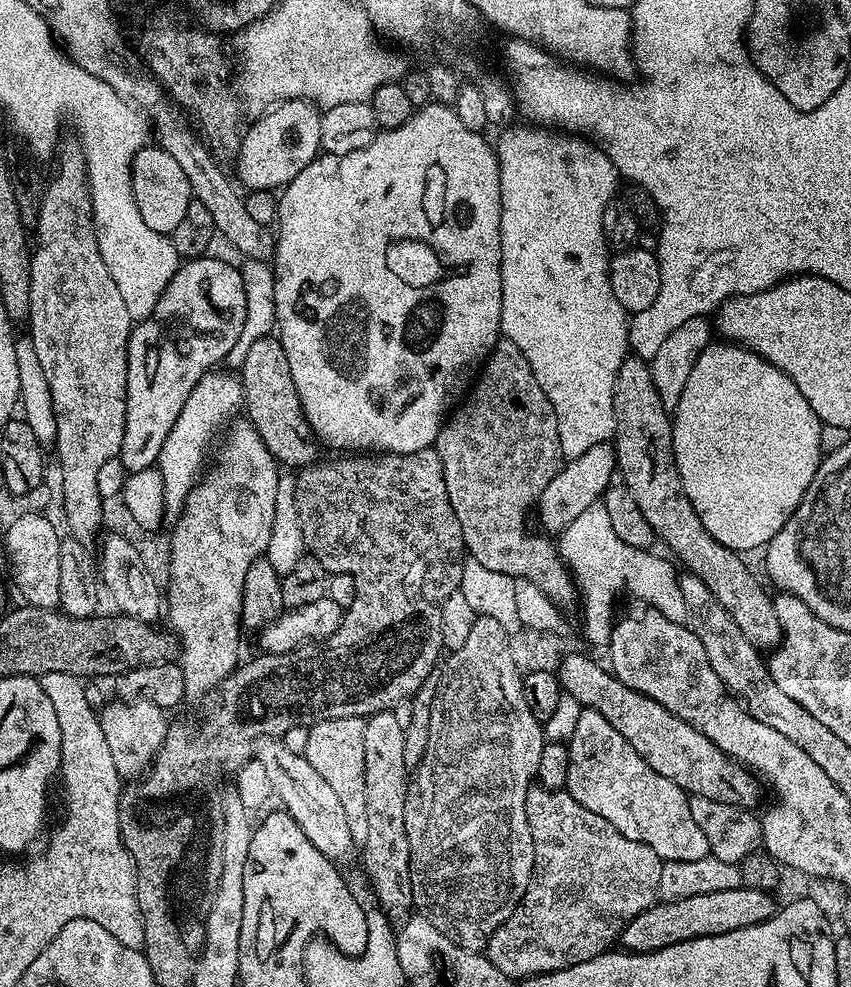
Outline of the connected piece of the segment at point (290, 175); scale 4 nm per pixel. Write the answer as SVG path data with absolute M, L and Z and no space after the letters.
M282 100L275 106L269 107L252 125L247 125L240 141L240 149L236 151L234 163L236 163L235 179L241 185L245 184L245 189L255 190L257 188L267 188L269 190L283 189L284 185L298 178L310 162L321 155L320 147L320 118L321 109L310 100Z

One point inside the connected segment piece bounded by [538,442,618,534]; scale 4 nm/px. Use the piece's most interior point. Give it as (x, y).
(582, 481)

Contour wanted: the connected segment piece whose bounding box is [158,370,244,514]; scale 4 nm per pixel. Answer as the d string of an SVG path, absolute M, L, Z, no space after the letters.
M228 370L220 371L206 373L196 383L194 390L190 390L190 398L186 398L186 406L182 406L182 414L178 414L178 422L174 422L166 442L162 442L158 471L164 483L164 507L169 513L179 513L184 507L184 499L205 471L204 459L207 456L209 459L214 441L225 431L229 421L239 413L236 411L241 411L244 403L244 391L239 375Z

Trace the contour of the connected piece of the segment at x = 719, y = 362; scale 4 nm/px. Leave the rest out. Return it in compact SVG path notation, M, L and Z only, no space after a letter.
M713 342L702 350L702 354L698 354L698 362L694 362L694 368L690 373L690 378L687 379L686 386L683 387L682 396L678 400L671 422L674 458L678 466L678 474L682 478L682 490L686 498L690 498L690 506L698 510L698 518L702 518L702 526L706 526L706 530L710 530L710 534L718 538L718 542L722 542L722 546L726 546L731 552L749 554L748 552L754 551L755 548L763 549L774 538L774 534L778 534L778 530L786 526L798 502L802 502L822 459L821 422L814 414L814 410L810 410L810 402L802 398L802 390L798 390L798 386L794 386L791 378L782 370L778 370L778 366L774 366L768 360L763 360L757 352L751 352L750 349L742 348L731 342Z

